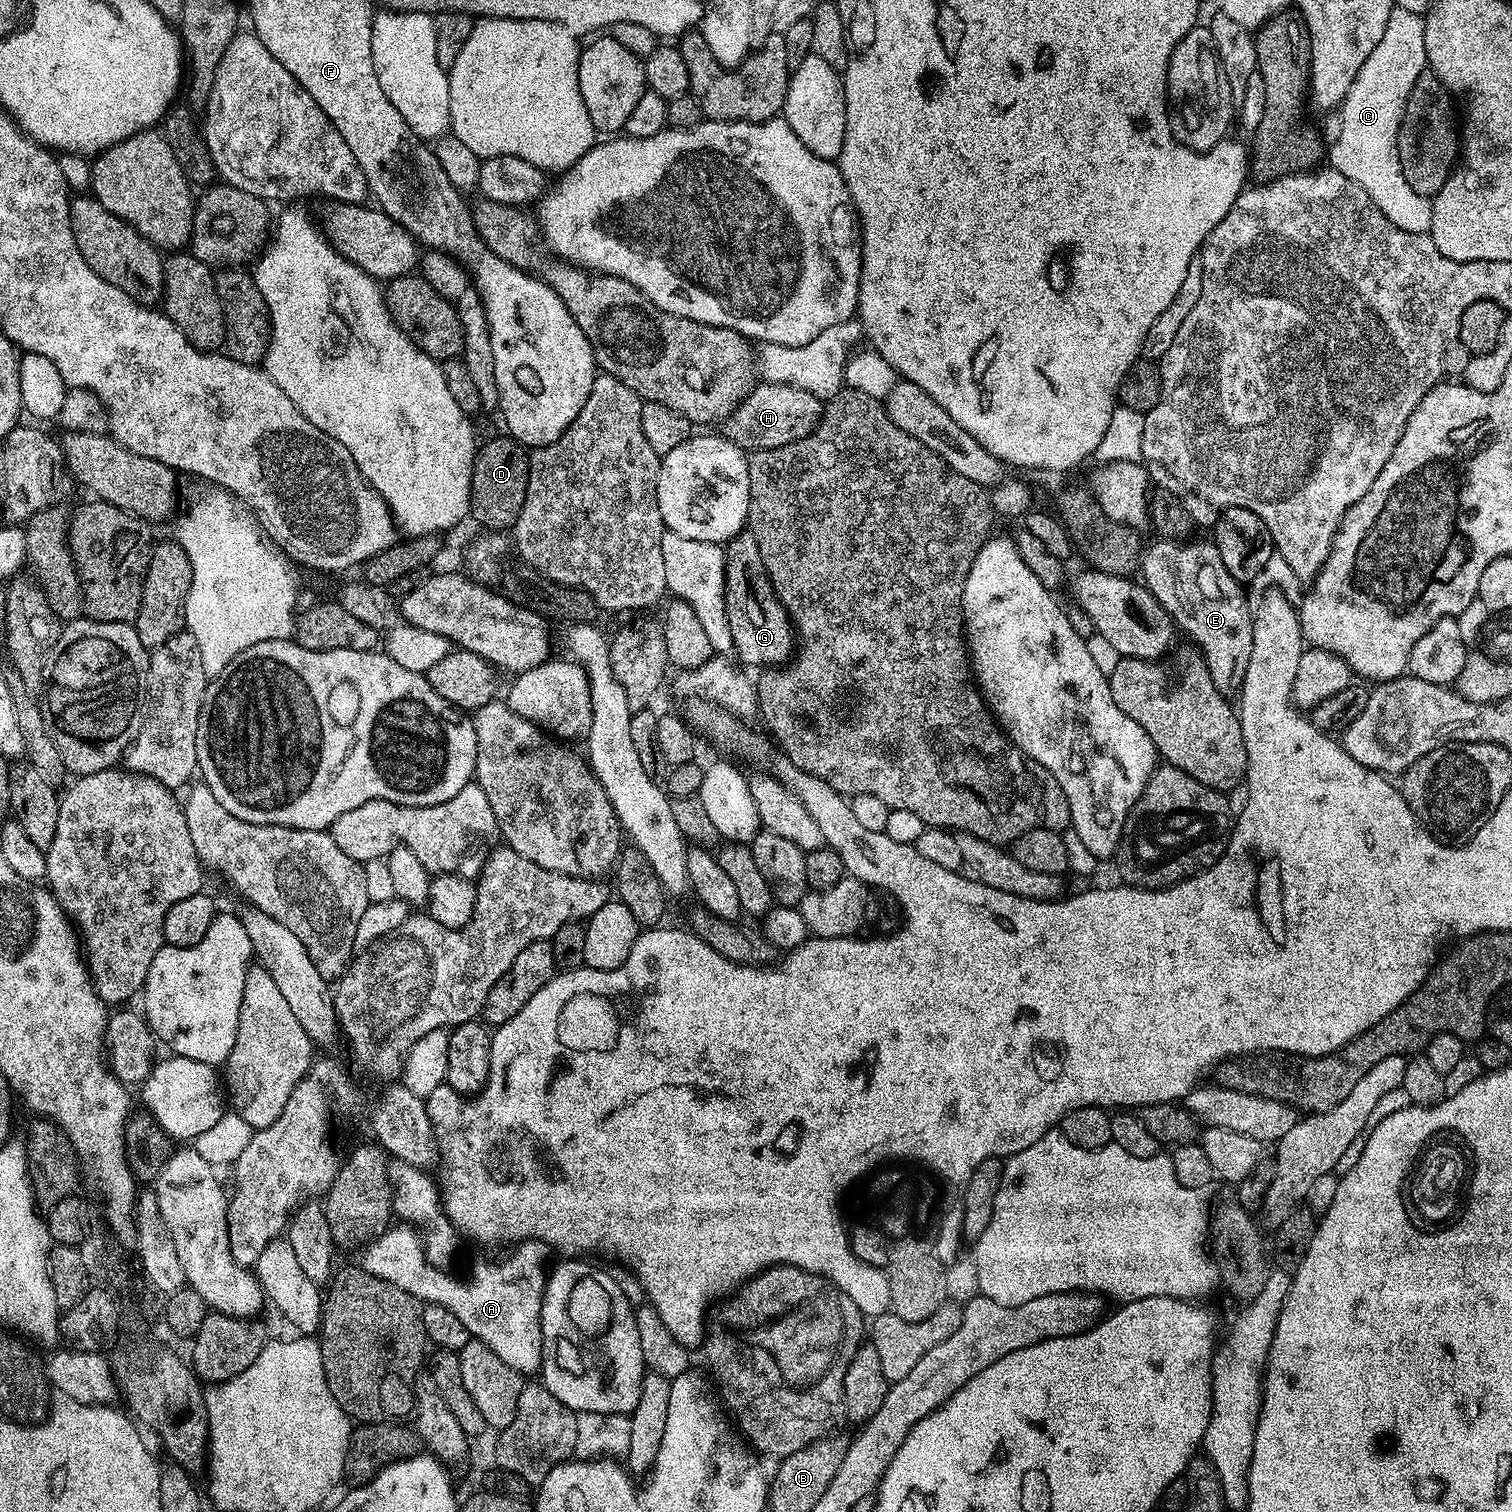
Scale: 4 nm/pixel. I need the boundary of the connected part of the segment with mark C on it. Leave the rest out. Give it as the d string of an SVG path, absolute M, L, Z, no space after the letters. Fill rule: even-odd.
M1393 7L1390 14L1390 22L1386 22L1386 31L1382 33L1382 38L1378 38L1378 46L1370 50L1370 58L1362 62L1362 70L1358 70L1358 78L1354 78L1354 86L1346 94L1344 103L1338 109L1340 115L1340 133L1336 136L1336 141L1332 144L1332 149L1327 149L1326 160L1331 168L1338 174L1346 174L1350 182L1358 182L1366 194L1402 230L1409 234L1428 234L1432 230L1432 201L1427 196L1418 194L1406 182L1402 174L1402 166L1397 156L1398 137L1400 134L1400 123L1404 117L1404 107L1408 101L1410 90L1414 82L1428 68L1426 58L1426 34L1424 33L1424 16L1414 10L1402 10Z

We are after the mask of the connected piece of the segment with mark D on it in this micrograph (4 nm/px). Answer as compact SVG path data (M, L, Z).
M507 434L496 436L485 444L483 441L477 447L476 457L471 461L470 516L484 527L481 529L508 530L515 525L526 502L529 455L529 449Z

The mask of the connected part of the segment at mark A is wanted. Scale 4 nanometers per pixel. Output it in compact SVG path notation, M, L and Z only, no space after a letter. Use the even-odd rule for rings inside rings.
M411 1223L394 1224L385 1227L363 1245L364 1257L358 1260L359 1267L398 1286L398 1290L406 1290L406 1294L424 1304L446 1306L446 1310L451 1310L462 1321L462 1326L466 1326L469 1337L490 1346L506 1366L521 1376L528 1378L531 1372L532 1375L539 1373L542 1358L540 1307L546 1273L550 1268L548 1244L541 1240L522 1240L512 1250L516 1252L501 1260L478 1261L472 1268L468 1285L466 1281L451 1276L448 1270L428 1261L421 1233Z

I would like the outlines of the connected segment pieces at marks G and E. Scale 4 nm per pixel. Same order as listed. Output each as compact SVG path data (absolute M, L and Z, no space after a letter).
M745 530L727 541L724 548L724 563L731 566L731 575L733 572L736 576L752 576L752 596L756 599L752 613L740 608L737 612L733 611L730 616L734 652L735 655L740 655L739 663L741 665L760 664L759 666L787 664L794 655L794 625L788 618L788 611L783 608L780 599L772 591L772 584L764 572L764 563L762 554L758 550L758 542L754 542L752 532Z
M1157 539L1157 544L1152 544L1143 549L1142 555L1140 557L1140 566L1138 569L1139 575L1144 575L1142 577L1142 583L1144 587L1151 590L1154 594L1156 601L1162 605L1168 612L1168 615L1172 617L1175 627L1180 628L1189 636L1191 643L1198 646L1199 651L1202 653L1206 666L1210 670L1210 678L1214 678L1214 686L1223 693L1225 696L1230 696L1235 693L1235 690L1240 686L1244 681L1244 674L1246 666L1249 665L1251 649L1253 646L1253 609L1252 604L1248 602L1248 598L1243 590L1245 588L1241 581L1233 578L1233 575L1230 574L1228 569L1226 569L1226 562L1222 562L1222 554L1218 554L1215 543L1208 542L1208 544L1190 544L1191 542L1177 542L1175 539Z

